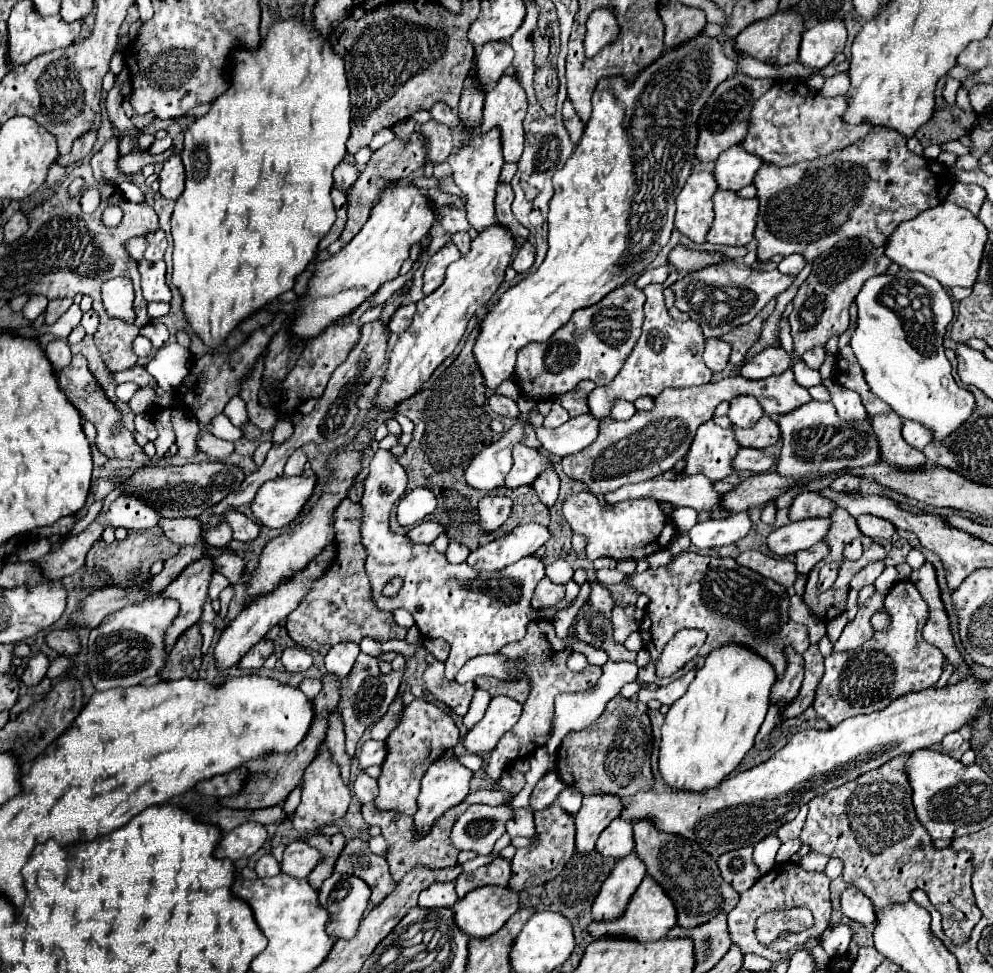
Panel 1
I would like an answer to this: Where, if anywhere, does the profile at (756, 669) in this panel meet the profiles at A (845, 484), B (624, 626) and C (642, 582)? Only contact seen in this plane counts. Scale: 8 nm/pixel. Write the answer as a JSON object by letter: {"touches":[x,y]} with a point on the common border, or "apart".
{"A":"apart","B":"apart","C":{"touches":[753,651]}}

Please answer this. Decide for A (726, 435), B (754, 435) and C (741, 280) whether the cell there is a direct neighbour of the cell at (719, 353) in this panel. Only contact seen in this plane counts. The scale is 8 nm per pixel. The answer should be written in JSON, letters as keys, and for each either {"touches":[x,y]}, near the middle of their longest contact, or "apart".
{"A":"apart","B":"apart","C":{"touches":[713,337]}}

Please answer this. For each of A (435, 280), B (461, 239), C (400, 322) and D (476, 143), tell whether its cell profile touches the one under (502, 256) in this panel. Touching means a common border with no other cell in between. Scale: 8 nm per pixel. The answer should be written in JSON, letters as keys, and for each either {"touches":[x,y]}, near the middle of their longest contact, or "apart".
{"A":{"touches":[444,275]},"B":{"touches":[469,248]},"C":{"touches":[411,321]},"D":{"touches":[487,227]}}

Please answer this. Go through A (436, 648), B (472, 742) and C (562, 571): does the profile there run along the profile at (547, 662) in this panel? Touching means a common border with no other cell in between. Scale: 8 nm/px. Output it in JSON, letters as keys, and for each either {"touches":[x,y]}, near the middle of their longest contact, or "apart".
{"A":"apart","B":{"touches":[507,730]},"C":"apart"}

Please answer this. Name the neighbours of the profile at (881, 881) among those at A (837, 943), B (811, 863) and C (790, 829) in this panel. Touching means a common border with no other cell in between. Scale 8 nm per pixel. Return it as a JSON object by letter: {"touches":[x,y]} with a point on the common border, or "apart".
{"A":"apart","B":{"touches":[820,853]},"C":{"touches":[805,820]}}

